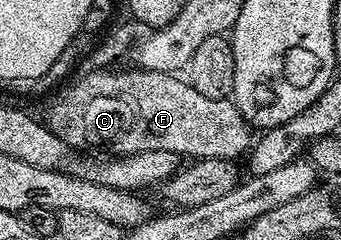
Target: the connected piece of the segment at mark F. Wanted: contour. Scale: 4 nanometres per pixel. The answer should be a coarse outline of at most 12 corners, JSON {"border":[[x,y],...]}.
{"border":[[139,67],[73,80],[46,116],[71,146],[84,105],[136,117],[113,154],[240,159],[254,129],[232,99]]}

